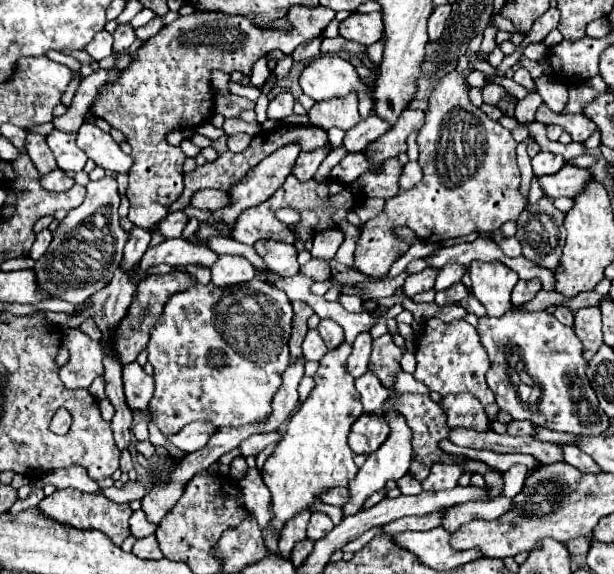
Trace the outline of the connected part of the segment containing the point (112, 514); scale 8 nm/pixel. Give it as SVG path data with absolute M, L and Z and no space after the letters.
M65 488L65 490L57 490L53 492L51 496L45 496L41 502L39 502L39 510L61 522L61 524L71 524L75 528L81 528L81 530L101 530L103 534L107 534L111 538L111 542L115 546L121 546L123 540L131 534L127 530L127 522L133 514L133 510L129 508L129 504L117 504L117 502L111 502L109 498L105 498L103 494L85 494L85 492L79 492L79 490L73 490L73 488Z

